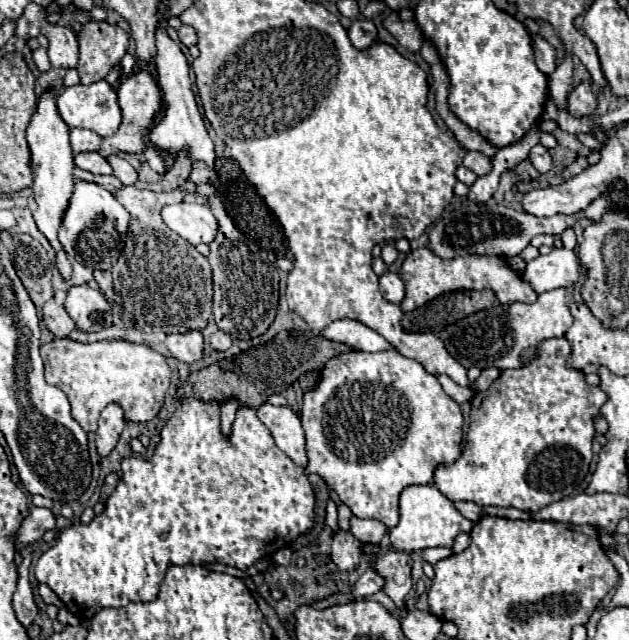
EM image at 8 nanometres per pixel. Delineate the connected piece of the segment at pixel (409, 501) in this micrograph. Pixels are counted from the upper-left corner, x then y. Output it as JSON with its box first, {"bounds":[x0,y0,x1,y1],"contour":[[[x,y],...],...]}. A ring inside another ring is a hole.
{"bounds":[387,485,473,553],"contour":[[[409,485],[399,497],[399,523],[395,529],[389,529],[387,535],[391,549],[413,553],[427,547],[453,547],[453,539],[461,531],[469,533],[471,527],[473,521],[465,519],[435,485]]]}

